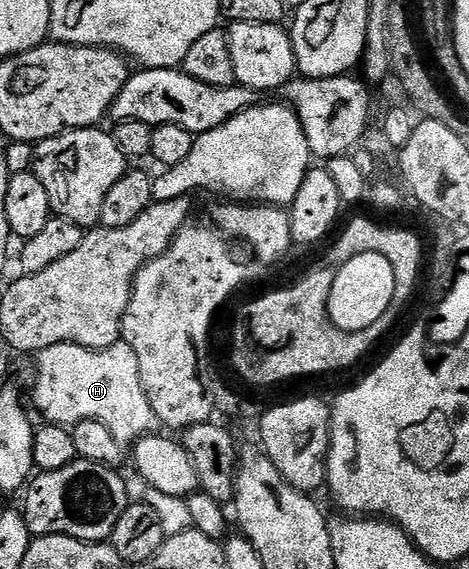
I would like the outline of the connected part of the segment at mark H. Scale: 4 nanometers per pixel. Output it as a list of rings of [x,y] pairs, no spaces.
[[[124,341],[105,350],[82,348],[78,344],[54,344],[35,355],[36,383],[32,386],[32,402],[41,414],[45,423],[71,428],[82,420],[98,420],[98,424],[106,424],[110,428],[110,436],[118,440],[120,445],[131,447],[140,438],[147,438],[157,429],[154,408],[150,408],[150,400],[146,400],[146,392],[142,388],[142,376],[138,372],[138,356]]]

